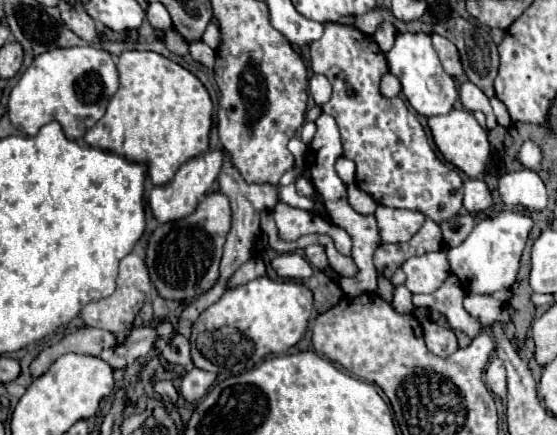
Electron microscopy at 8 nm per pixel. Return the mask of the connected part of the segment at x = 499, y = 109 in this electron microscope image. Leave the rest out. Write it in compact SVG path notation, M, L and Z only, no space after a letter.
M497 97L491 99L491 107L493 107L493 113L495 113L495 117L497 117L497 123L499 123L501 127L509 127L509 125L511 125L511 117L509 117L507 107L505 107Z

